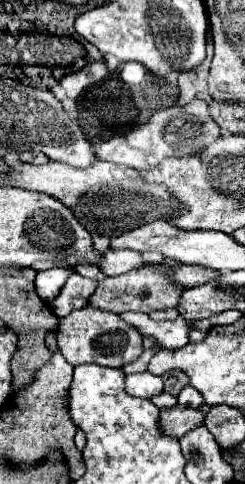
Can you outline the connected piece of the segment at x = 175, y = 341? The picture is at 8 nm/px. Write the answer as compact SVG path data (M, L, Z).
M121 313L119 315L125 323L129 323L131 327L135 327L143 337L151 337L153 341L157 341L159 349L181 349L187 343L191 343L189 333L193 329L195 321L183 319L181 315L173 321L165 319L165 321L155 321L145 313Z

